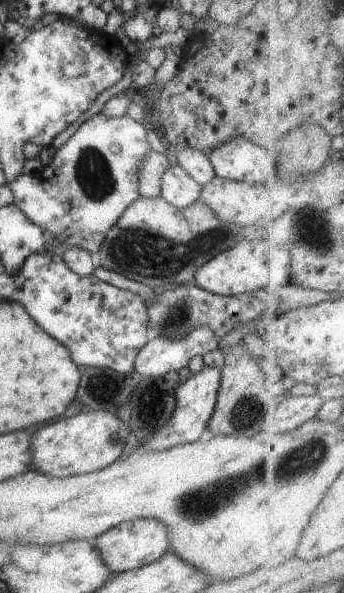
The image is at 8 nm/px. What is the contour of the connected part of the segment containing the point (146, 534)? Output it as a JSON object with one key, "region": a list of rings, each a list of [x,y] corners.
{"region":[[[132,518],[122,521],[95,536],[91,542],[113,575],[150,564],[169,551],[167,528],[161,522],[152,519]]]}

